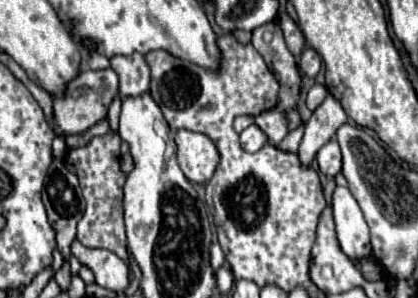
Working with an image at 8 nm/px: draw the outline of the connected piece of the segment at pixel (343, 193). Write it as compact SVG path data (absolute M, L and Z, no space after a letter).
M336 186L332 194L332 212L342 252L352 260L370 256L372 254L370 230L356 198L348 188Z

